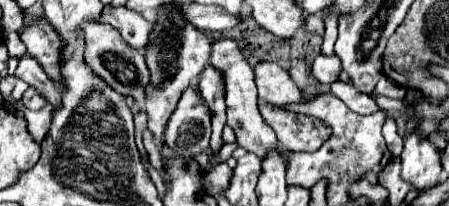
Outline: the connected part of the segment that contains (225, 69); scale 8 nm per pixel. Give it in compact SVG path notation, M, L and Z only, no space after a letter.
M231 38L215 40L211 44L211 64L223 76L225 98L227 98L227 124L235 130L237 144L243 146L245 150L257 154L259 158L263 158L265 152L269 148L273 148L273 144L277 144L277 138L275 138L273 128L259 114L259 108L257 108L257 86L255 86L255 80L253 80L253 68L249 66L247 58L243 56L239 44L235 40L231 40Z

